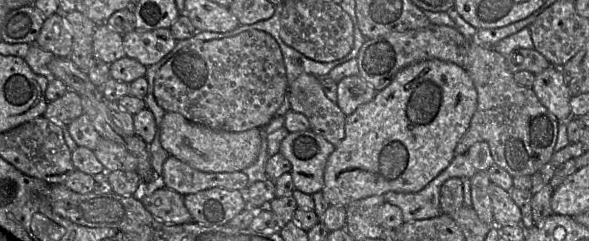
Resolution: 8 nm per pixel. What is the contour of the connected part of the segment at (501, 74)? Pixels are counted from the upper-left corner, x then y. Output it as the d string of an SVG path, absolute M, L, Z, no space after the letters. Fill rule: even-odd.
M471 40L463 68L477 91L477 108L470 126L455 148L455 155L466 153L478 142L489 145L494 164L512 177L532 176L555 153L561 123L538 99L532 88L519 85L506 65L506 56Z

